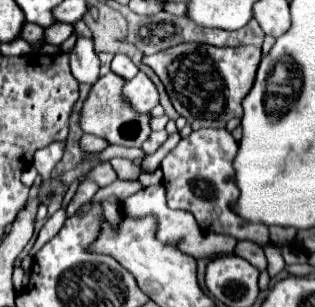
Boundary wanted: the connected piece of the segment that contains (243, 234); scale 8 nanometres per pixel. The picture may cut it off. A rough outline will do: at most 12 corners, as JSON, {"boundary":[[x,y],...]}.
{"boundary":[[200,128],[162,160],[166,202],[204,232],[270,244],[238,198],[226,128]]}

